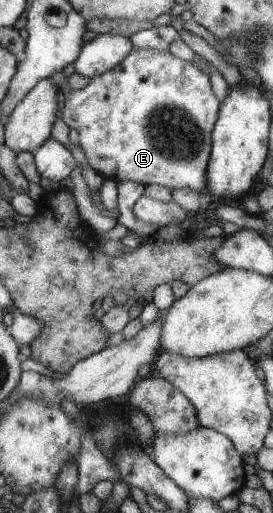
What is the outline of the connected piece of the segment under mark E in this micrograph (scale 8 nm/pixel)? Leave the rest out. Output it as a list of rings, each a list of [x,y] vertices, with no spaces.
[[[131,49],[112,69],[93,77],[84,88],[63,89],[62,96],[64,98],[59,103],[59,116],[69,129],[78,134],[78,146],[84,151],[86,164],[95,169],[103,179],[112,180],[115,184],[122,180],[141,183],[143,186],[156,184],[170,191],[176,188],[190,188],[200,192],[206,188],[206,166],[210,160],[210,146],[213,144],[214,124],[218,120],[220,102],[214,94],[213,84],[207,74],[193,63],[177,58],[167,49]]]

